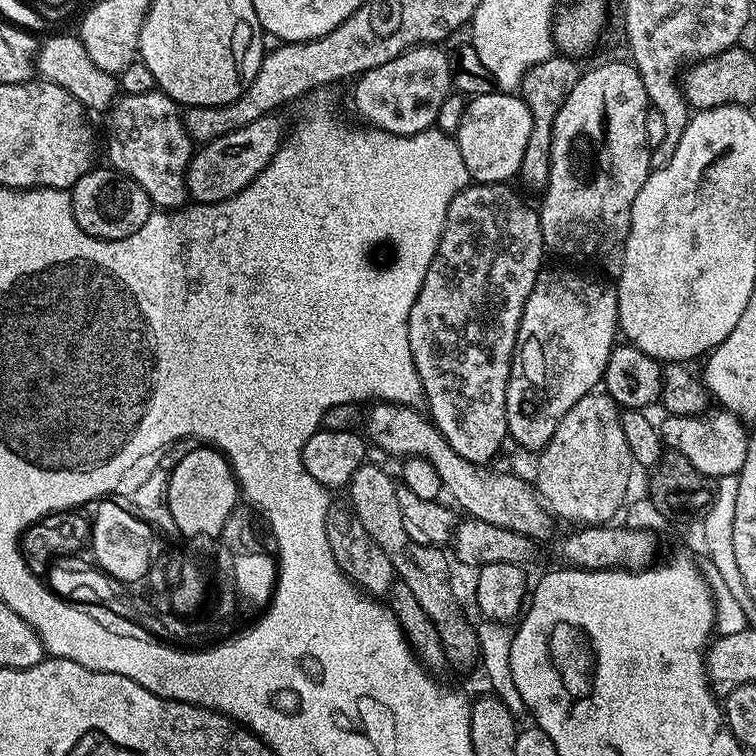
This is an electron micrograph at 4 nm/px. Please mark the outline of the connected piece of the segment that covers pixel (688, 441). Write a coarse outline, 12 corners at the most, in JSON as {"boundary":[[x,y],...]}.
{"boundary":[[725,410],[659,421],[667,451],[709,478],[739,477],[745,421]]}

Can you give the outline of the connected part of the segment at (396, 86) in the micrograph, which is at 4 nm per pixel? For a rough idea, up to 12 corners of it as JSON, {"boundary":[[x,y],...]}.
{"boundary":[[434,44],[360,73],[352,108],[365,125],[413,136],[453,91]]}

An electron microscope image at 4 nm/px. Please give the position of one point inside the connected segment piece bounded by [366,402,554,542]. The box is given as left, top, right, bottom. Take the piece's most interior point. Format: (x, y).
(501, 498)

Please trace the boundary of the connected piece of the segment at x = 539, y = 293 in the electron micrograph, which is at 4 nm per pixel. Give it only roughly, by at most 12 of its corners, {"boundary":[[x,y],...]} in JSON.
{"boundary":[[541,271],[506,386],[545,448],[618,340],[611,283]]}

